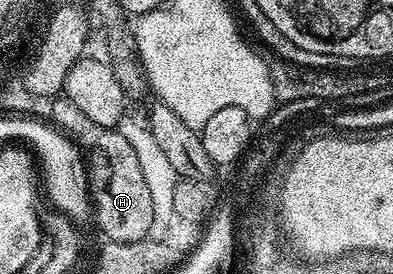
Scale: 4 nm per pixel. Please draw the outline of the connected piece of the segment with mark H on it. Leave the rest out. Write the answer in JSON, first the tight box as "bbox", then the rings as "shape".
{"bbox":[59,107,155,241],"shape":[[[75,107],[73,113],[61,115],[59,129],[79,148],[84,158],[91,213],[95,221],[97,217],[97,225],[106,233],[106,238],[109,241],[146,240],[150,236],[155,208],[132,145],[116,127],[99,127],[99,123],[87,119],[79,107]]]}

